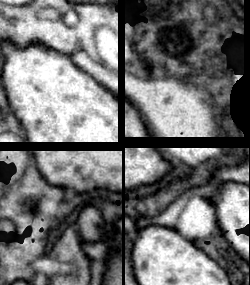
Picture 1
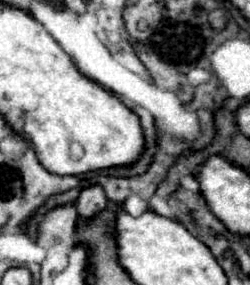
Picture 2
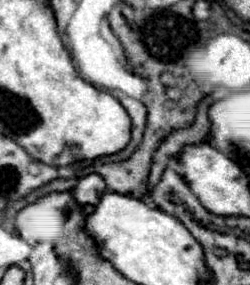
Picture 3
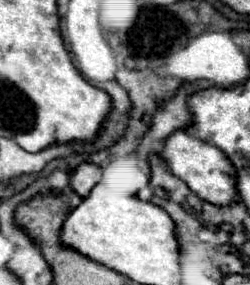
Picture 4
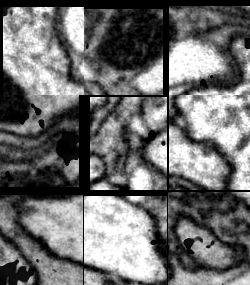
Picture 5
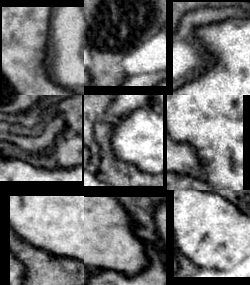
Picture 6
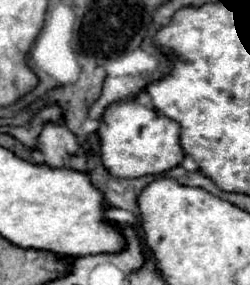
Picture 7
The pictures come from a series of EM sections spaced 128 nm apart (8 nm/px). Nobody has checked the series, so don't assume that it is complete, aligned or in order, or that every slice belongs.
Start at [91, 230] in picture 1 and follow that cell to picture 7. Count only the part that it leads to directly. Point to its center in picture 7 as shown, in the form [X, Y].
[59, 144]

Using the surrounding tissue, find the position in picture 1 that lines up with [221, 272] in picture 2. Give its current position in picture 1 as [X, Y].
[220, 277]

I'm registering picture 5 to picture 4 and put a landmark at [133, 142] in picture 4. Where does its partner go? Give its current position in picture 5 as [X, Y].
[139, 144]

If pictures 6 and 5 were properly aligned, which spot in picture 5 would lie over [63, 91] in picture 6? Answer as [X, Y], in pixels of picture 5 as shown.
[64, 91]

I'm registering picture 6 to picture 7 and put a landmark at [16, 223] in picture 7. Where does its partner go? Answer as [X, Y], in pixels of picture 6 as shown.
[25, 228]

